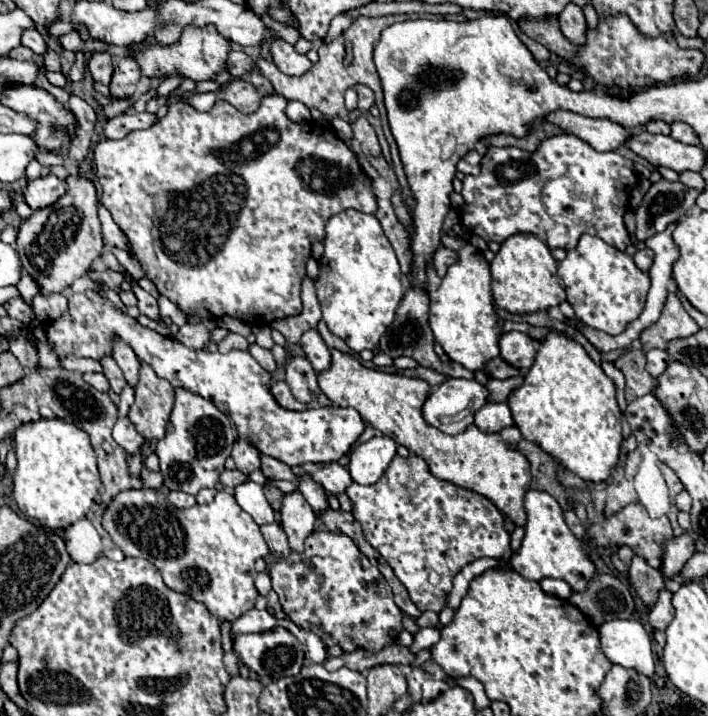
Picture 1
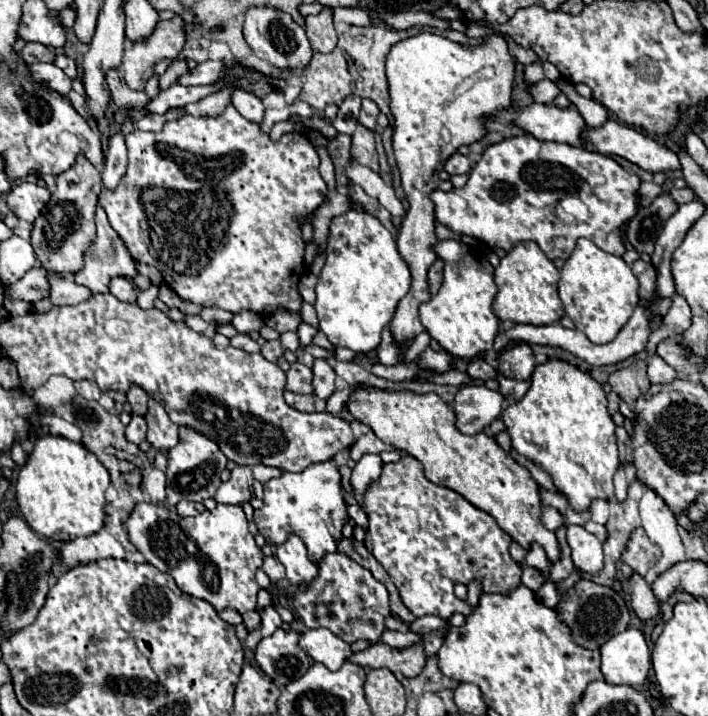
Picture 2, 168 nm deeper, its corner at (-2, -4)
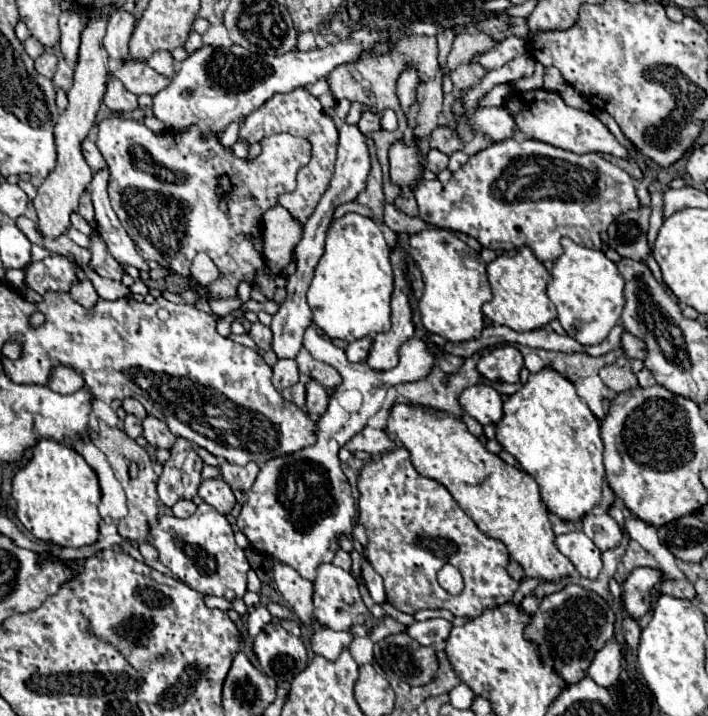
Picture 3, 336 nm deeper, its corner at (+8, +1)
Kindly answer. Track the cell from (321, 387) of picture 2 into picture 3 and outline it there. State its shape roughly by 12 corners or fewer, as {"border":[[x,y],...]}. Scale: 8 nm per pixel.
{"border":[[320,381],[306,383],[306,409],[320,417],[328,407],[328,391]]}

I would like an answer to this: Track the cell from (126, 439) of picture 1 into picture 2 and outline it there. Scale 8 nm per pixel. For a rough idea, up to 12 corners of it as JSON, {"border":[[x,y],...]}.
{"border":[[132,416],[126,426],[126,440],[140,444],[146,440],[146,420]]}

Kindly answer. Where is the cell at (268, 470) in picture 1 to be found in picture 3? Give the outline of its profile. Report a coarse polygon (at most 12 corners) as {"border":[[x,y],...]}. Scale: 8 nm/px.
{"border":[[224,459],[220,471],[232,489],[248,491],[258,477],[256,463],[232,465]]}

